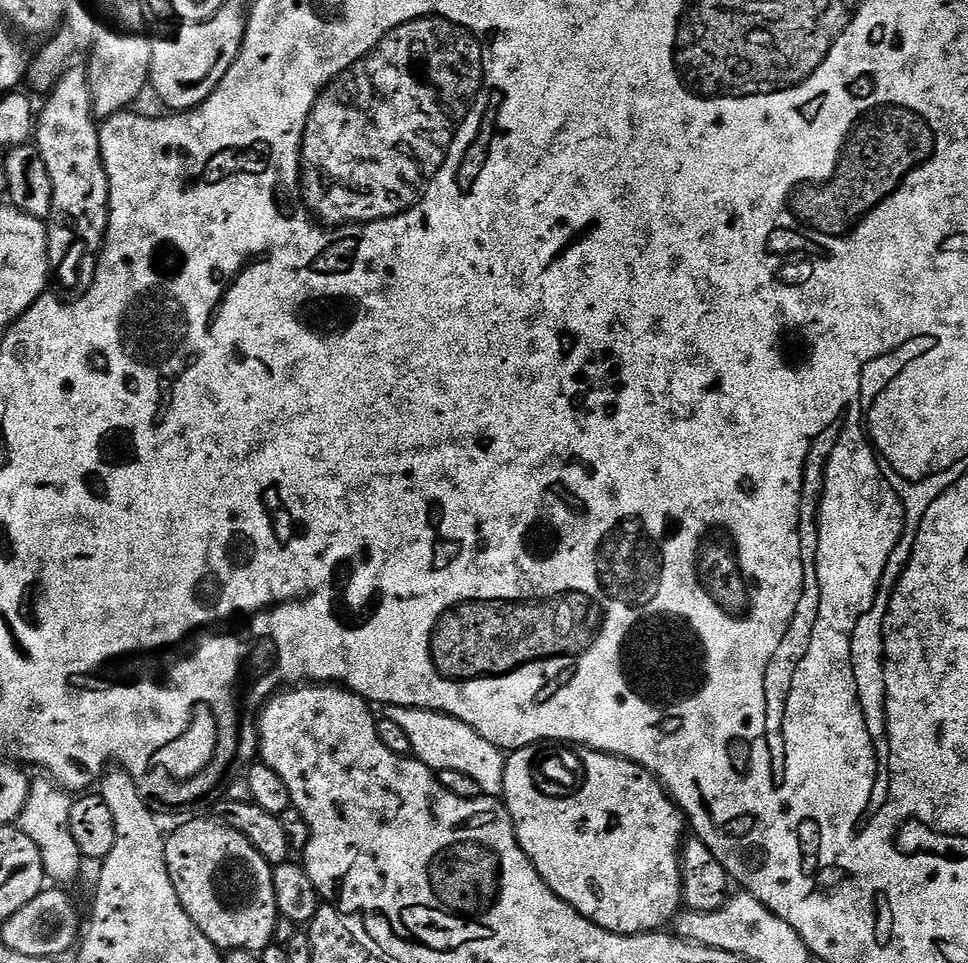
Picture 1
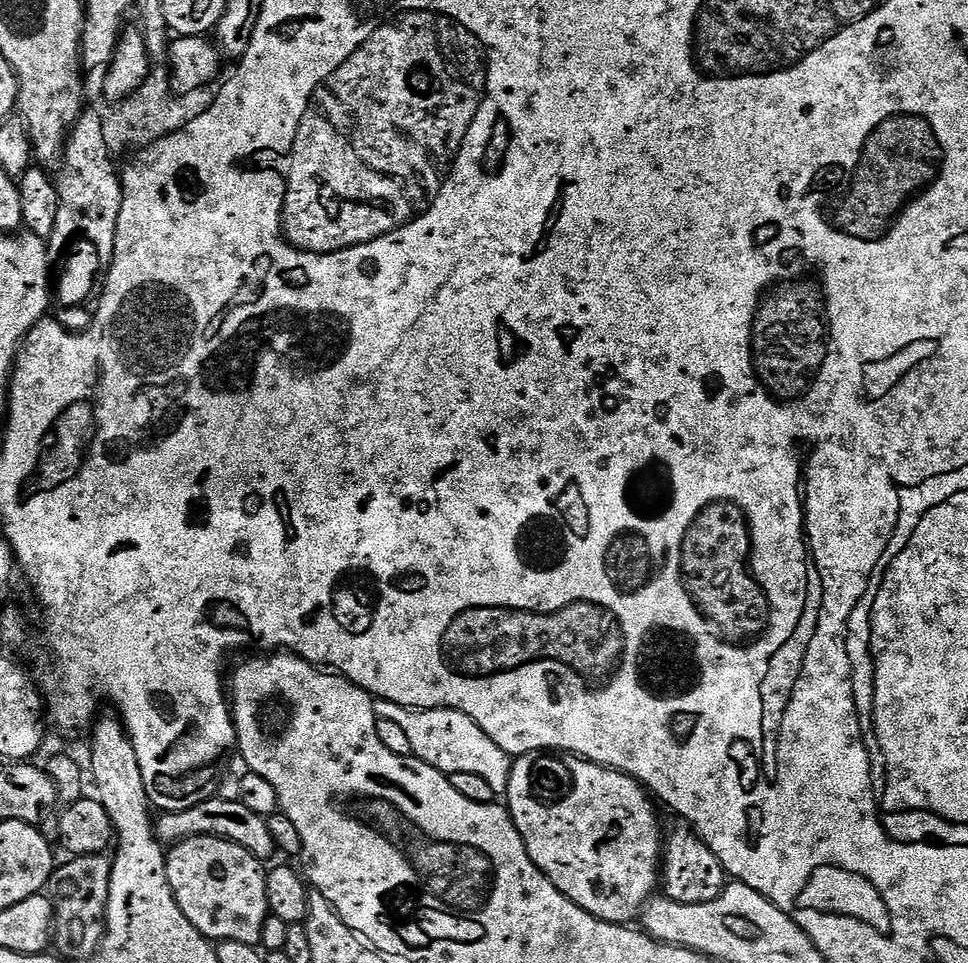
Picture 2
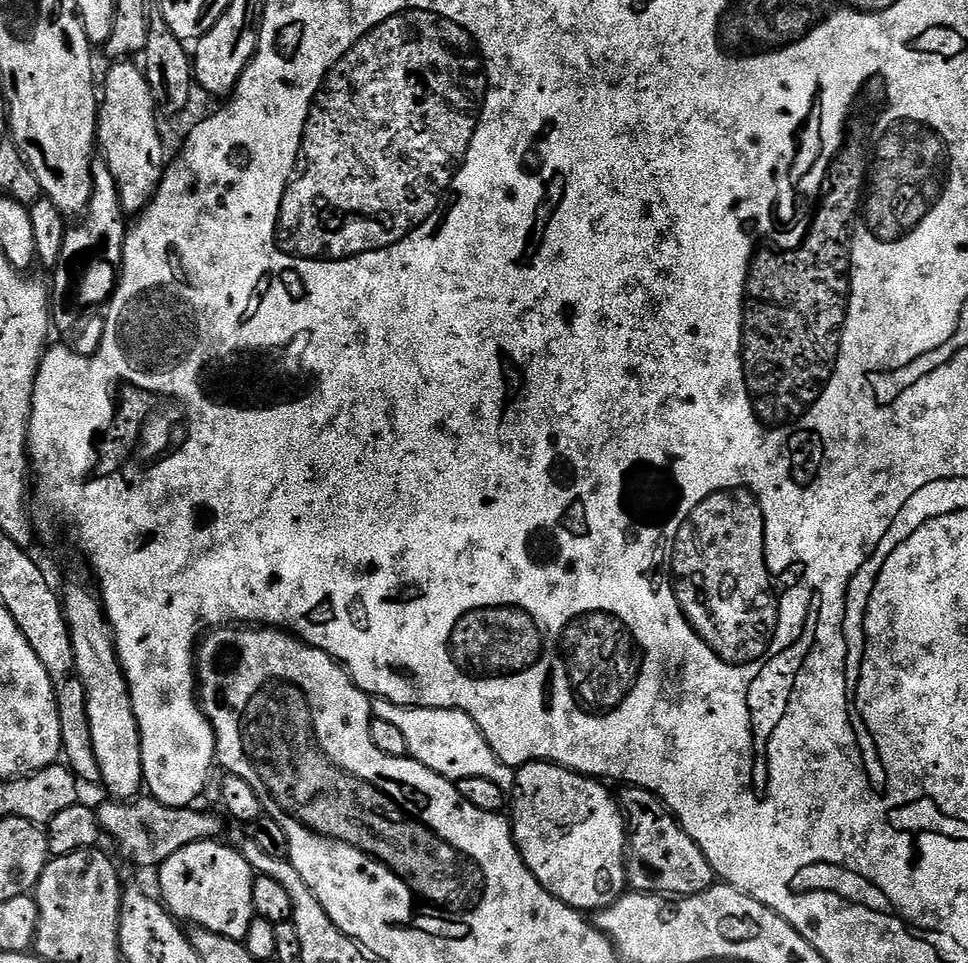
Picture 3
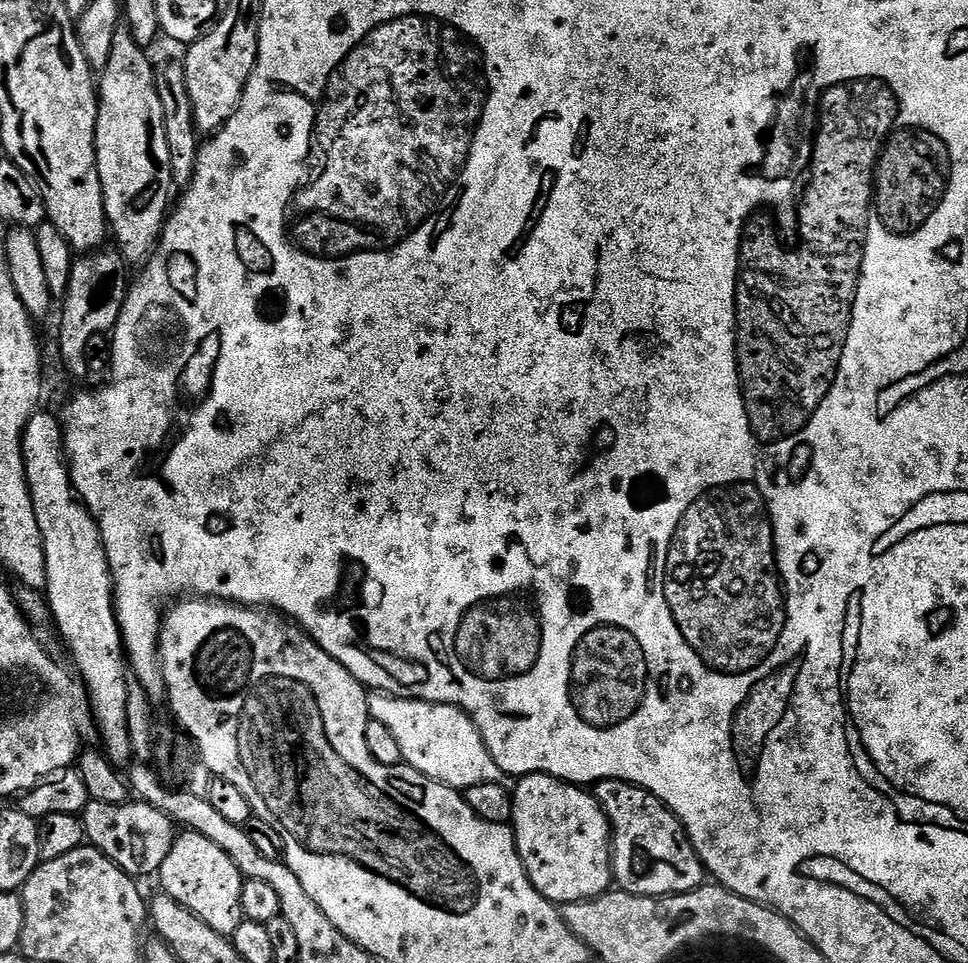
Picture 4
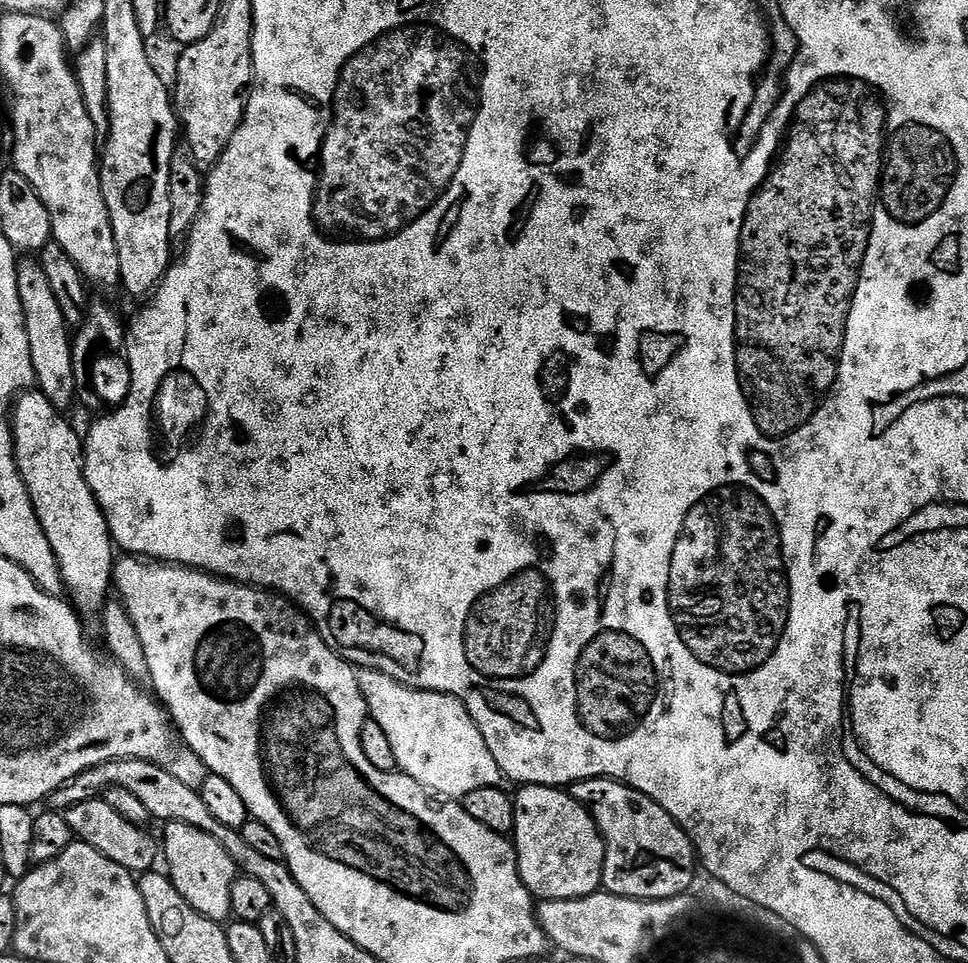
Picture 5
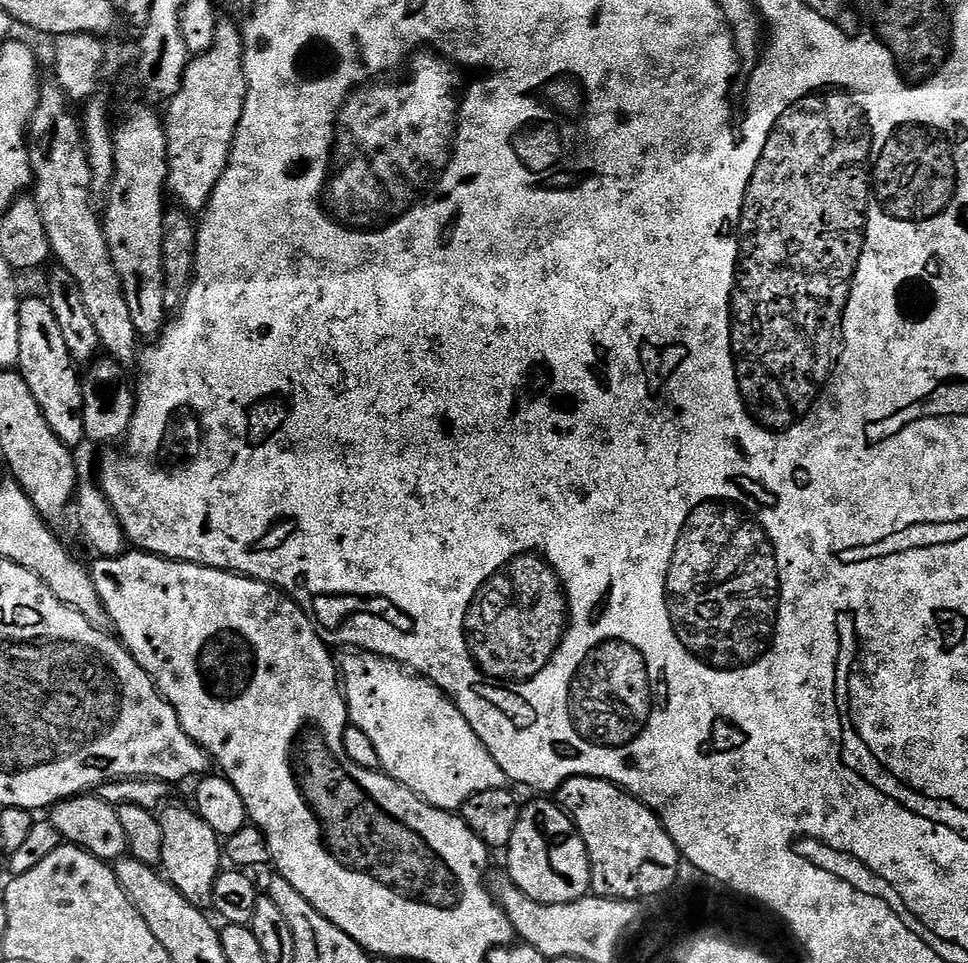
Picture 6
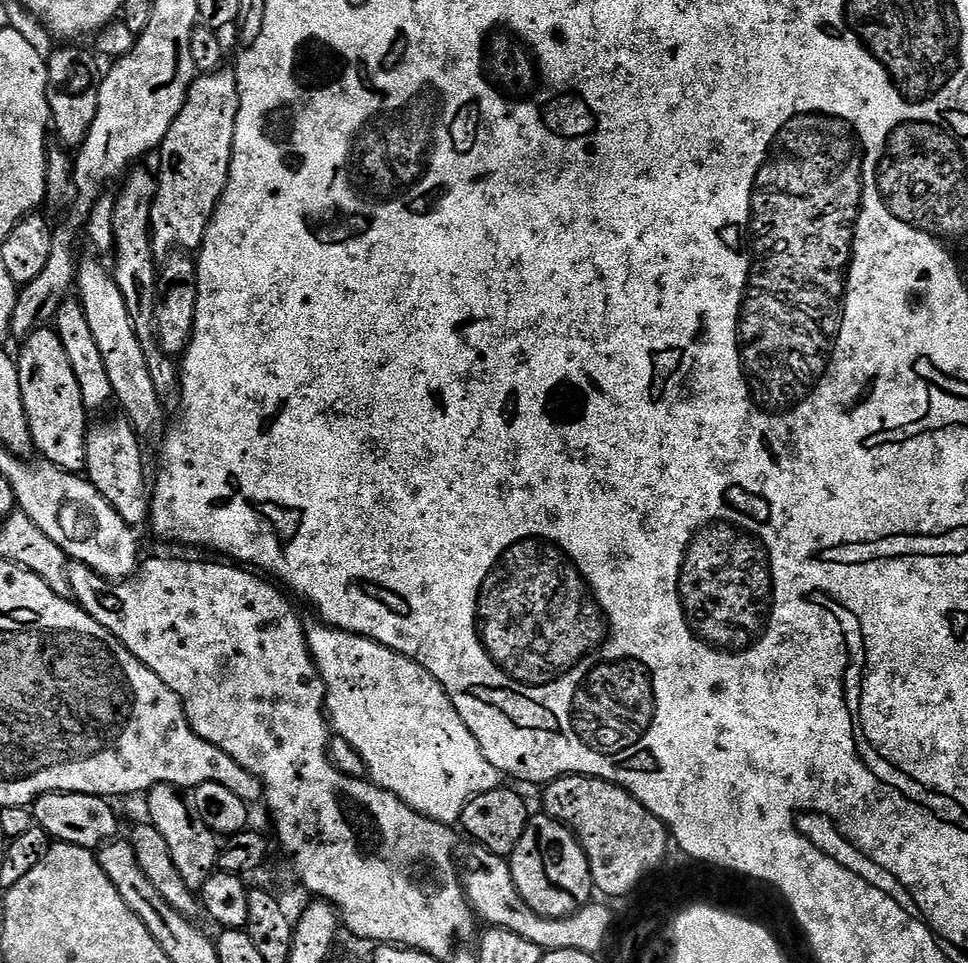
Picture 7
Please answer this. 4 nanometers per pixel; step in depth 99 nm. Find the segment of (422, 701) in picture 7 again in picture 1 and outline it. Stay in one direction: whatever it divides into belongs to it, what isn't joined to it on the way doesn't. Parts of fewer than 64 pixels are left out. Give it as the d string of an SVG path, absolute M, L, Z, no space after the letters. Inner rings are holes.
M393 708L386 712L387 719L398 722L410 738L412 747L411 755L421 760L426 767L439 774L446 770L458 770L458 774L470 774L474 782L478 782L481 793L493 798L504 795L504 775L506 774L505 753L495 748L478 730L466 726L453 716L447 716L445 712L430 712L427 708Z

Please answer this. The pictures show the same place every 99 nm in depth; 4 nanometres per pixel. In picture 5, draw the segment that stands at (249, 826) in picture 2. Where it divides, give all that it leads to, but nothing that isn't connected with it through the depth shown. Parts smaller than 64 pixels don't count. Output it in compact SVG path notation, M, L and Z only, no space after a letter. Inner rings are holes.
M104 799L78 802L78 806L64 812L66 822L70 822L73 837L86 846L94 846L98 854L110 858L110 862L118 862L126 871L143 874L153 871L158 864L158 840L151 836L141 825L126 822L122 814L108 806Z

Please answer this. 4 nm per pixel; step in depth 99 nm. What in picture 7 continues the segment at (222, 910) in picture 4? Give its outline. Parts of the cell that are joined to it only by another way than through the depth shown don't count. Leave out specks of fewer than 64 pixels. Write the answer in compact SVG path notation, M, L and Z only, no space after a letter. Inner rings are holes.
M156 784L147 793L147 819L166 838L166 846L170 846L170 858L174 858L174 866L178 866L178 874L182 874L186 886L194 890L200 889L217 871L218 837L202 822L202 818L192 807L189 797L173 784Z

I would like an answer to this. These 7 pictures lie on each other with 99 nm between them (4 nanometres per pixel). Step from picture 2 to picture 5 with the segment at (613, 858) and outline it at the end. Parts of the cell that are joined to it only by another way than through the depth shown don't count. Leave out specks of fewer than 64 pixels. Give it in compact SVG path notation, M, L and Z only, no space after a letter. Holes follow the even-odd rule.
M526 784L515 793L514 847L516 869L533 897L540 900L577 900L601 887L604 839L584 805L563 787Z

